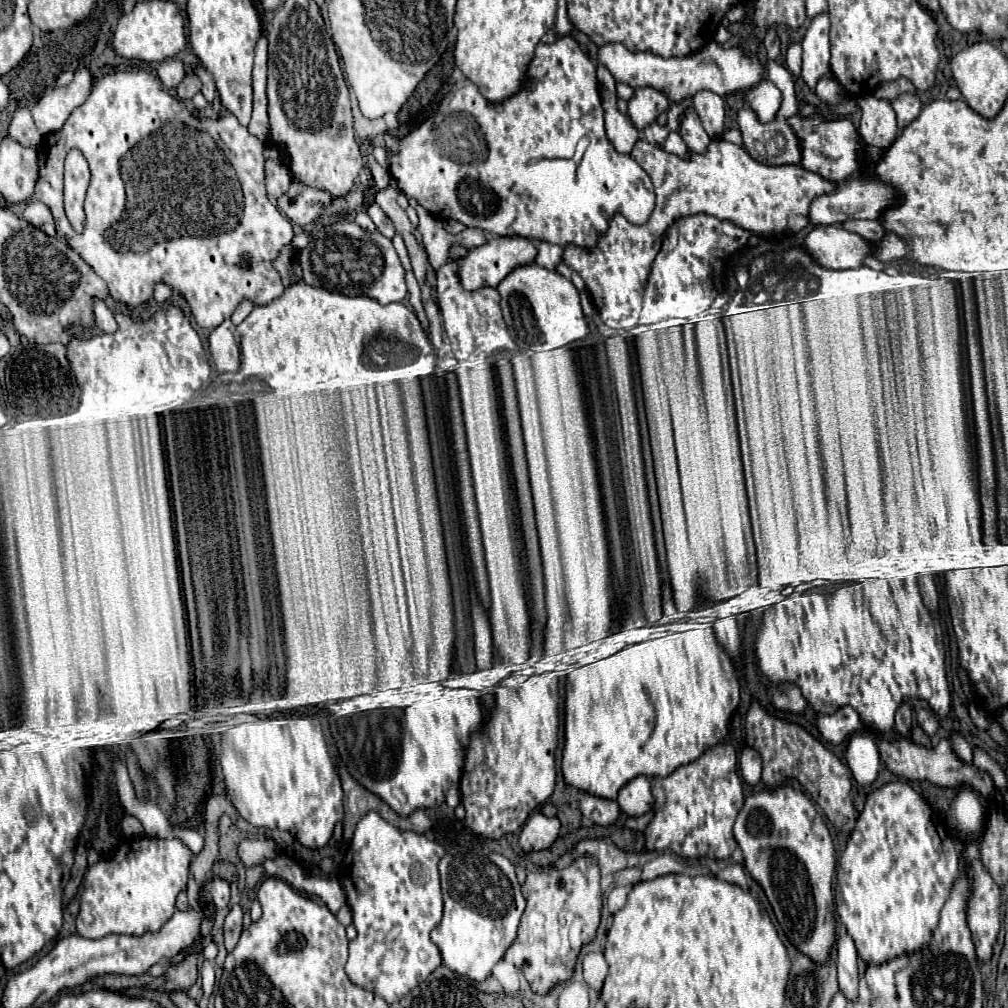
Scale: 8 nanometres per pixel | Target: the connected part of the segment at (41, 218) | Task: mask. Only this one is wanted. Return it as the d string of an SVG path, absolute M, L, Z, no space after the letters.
M33 200L27 202L21 216L35 228L43 230L47 236L55 236L55 222L53 222L51 210L43 202L33 202Z

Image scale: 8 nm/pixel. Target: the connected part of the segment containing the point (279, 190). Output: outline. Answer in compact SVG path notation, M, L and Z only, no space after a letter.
M265 162L265 186L267 186L267 194L279 198L281 194L287 192L291 184L289 172L285 168L285 164L281 162Z

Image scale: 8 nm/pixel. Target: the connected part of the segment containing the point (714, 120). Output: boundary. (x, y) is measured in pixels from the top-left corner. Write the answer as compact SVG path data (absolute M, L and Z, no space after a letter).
M702 90L695 96L695 112L701 118L701 124L709 138L721 138L725 132L725 108L719 94Z

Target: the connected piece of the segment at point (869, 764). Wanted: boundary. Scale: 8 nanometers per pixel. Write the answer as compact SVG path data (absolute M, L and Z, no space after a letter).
M867 732L853 734L849 738L845 758L847 758L847 764L853 772L853 778L861 786L871 784L877 778L881 758L879 758L879 750L877 750L877 744L871 738L871 734L867 734Z

